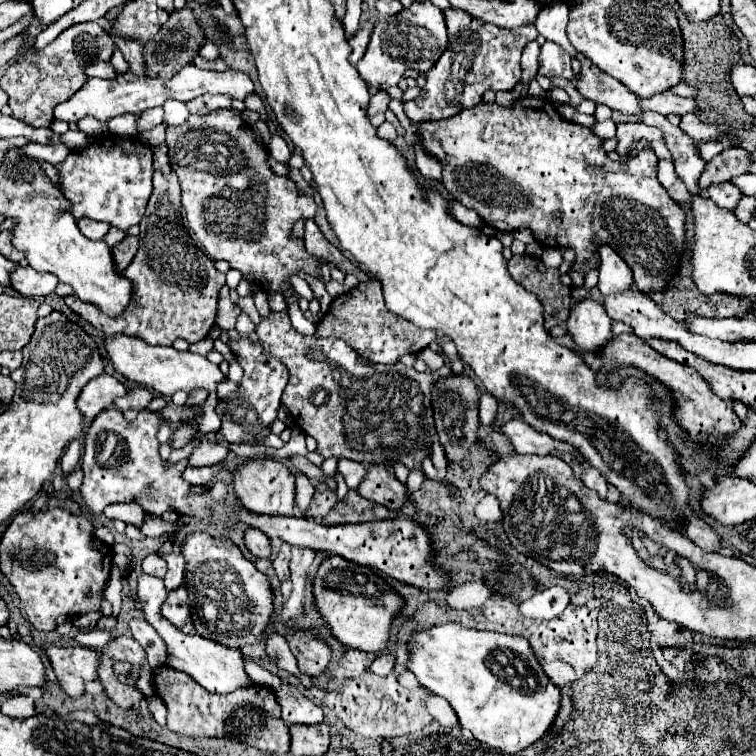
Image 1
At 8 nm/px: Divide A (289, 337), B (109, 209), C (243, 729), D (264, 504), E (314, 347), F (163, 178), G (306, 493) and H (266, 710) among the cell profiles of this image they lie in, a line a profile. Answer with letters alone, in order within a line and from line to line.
A E
B
C H
D
F
G

